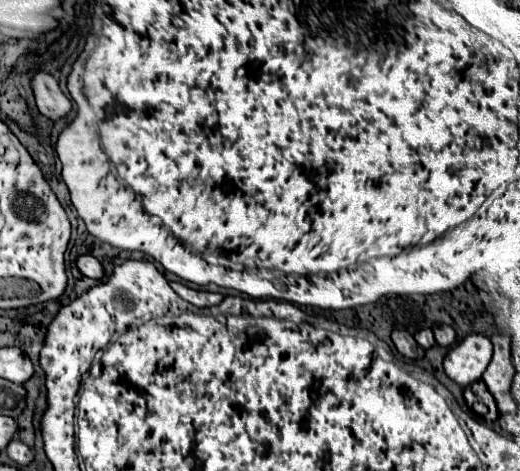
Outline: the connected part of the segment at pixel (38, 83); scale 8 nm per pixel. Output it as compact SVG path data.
M43 70L35 72L35 76L31 78L31 90L35 104L43 116L57 120L71 110L71 100L59 90L59 84L51 74Z

